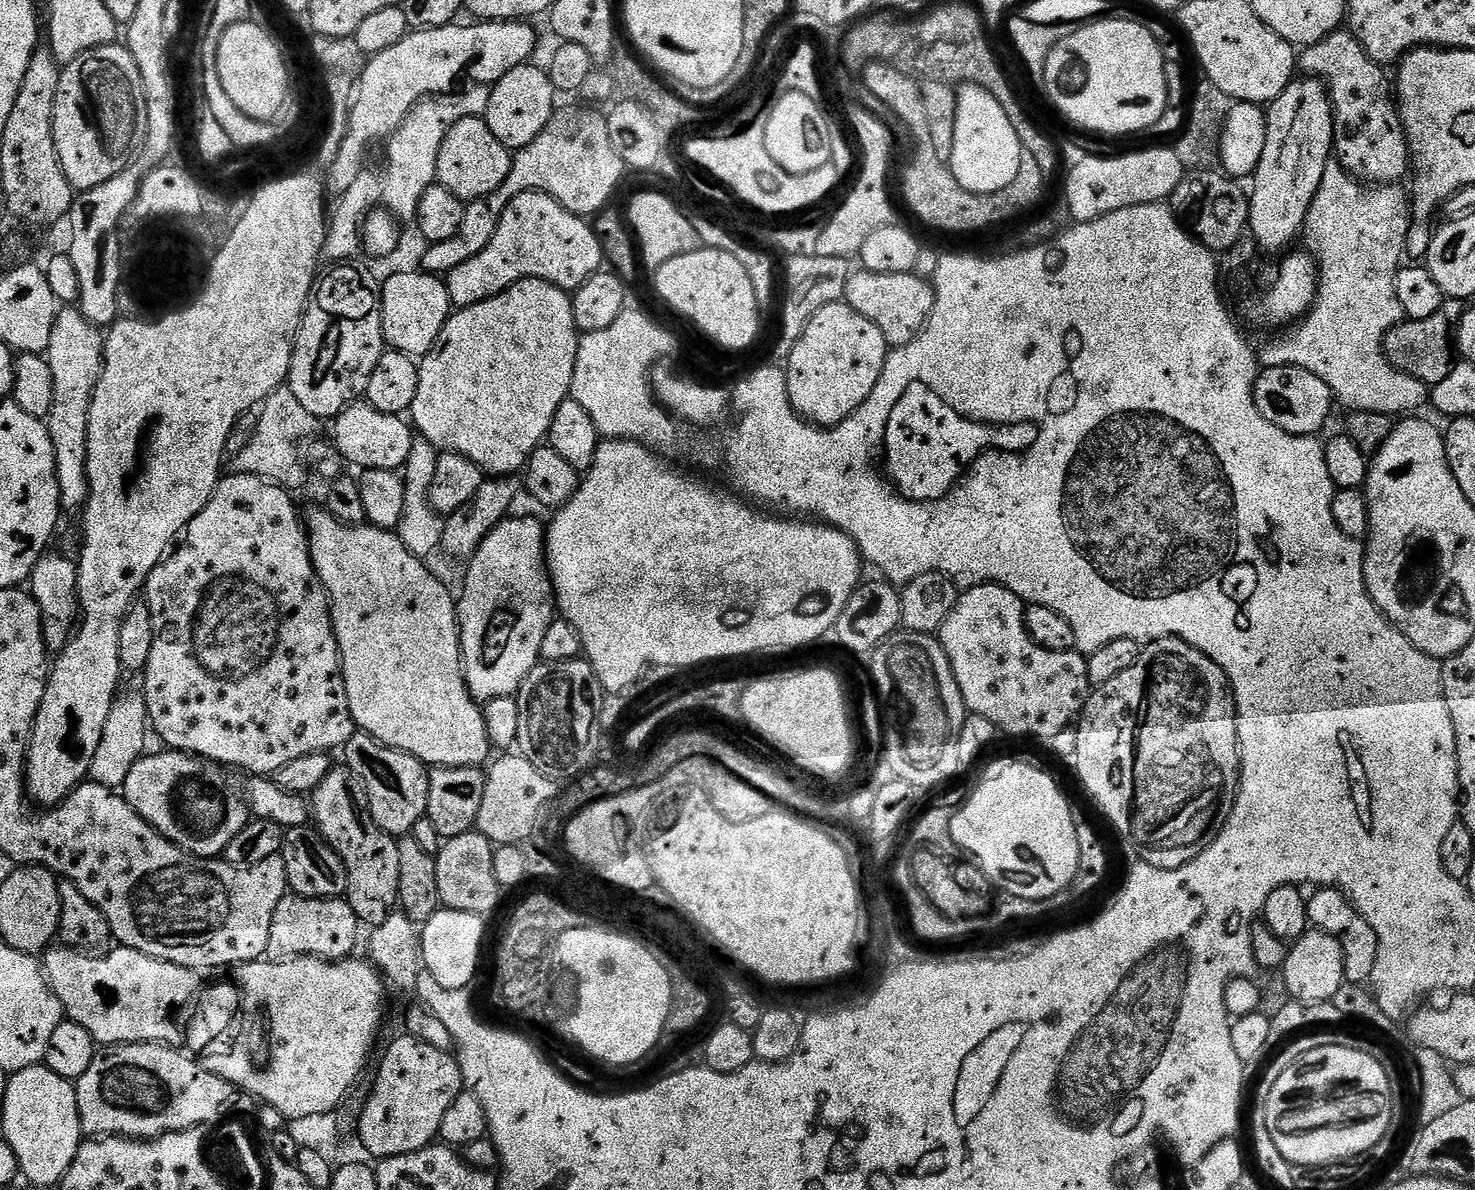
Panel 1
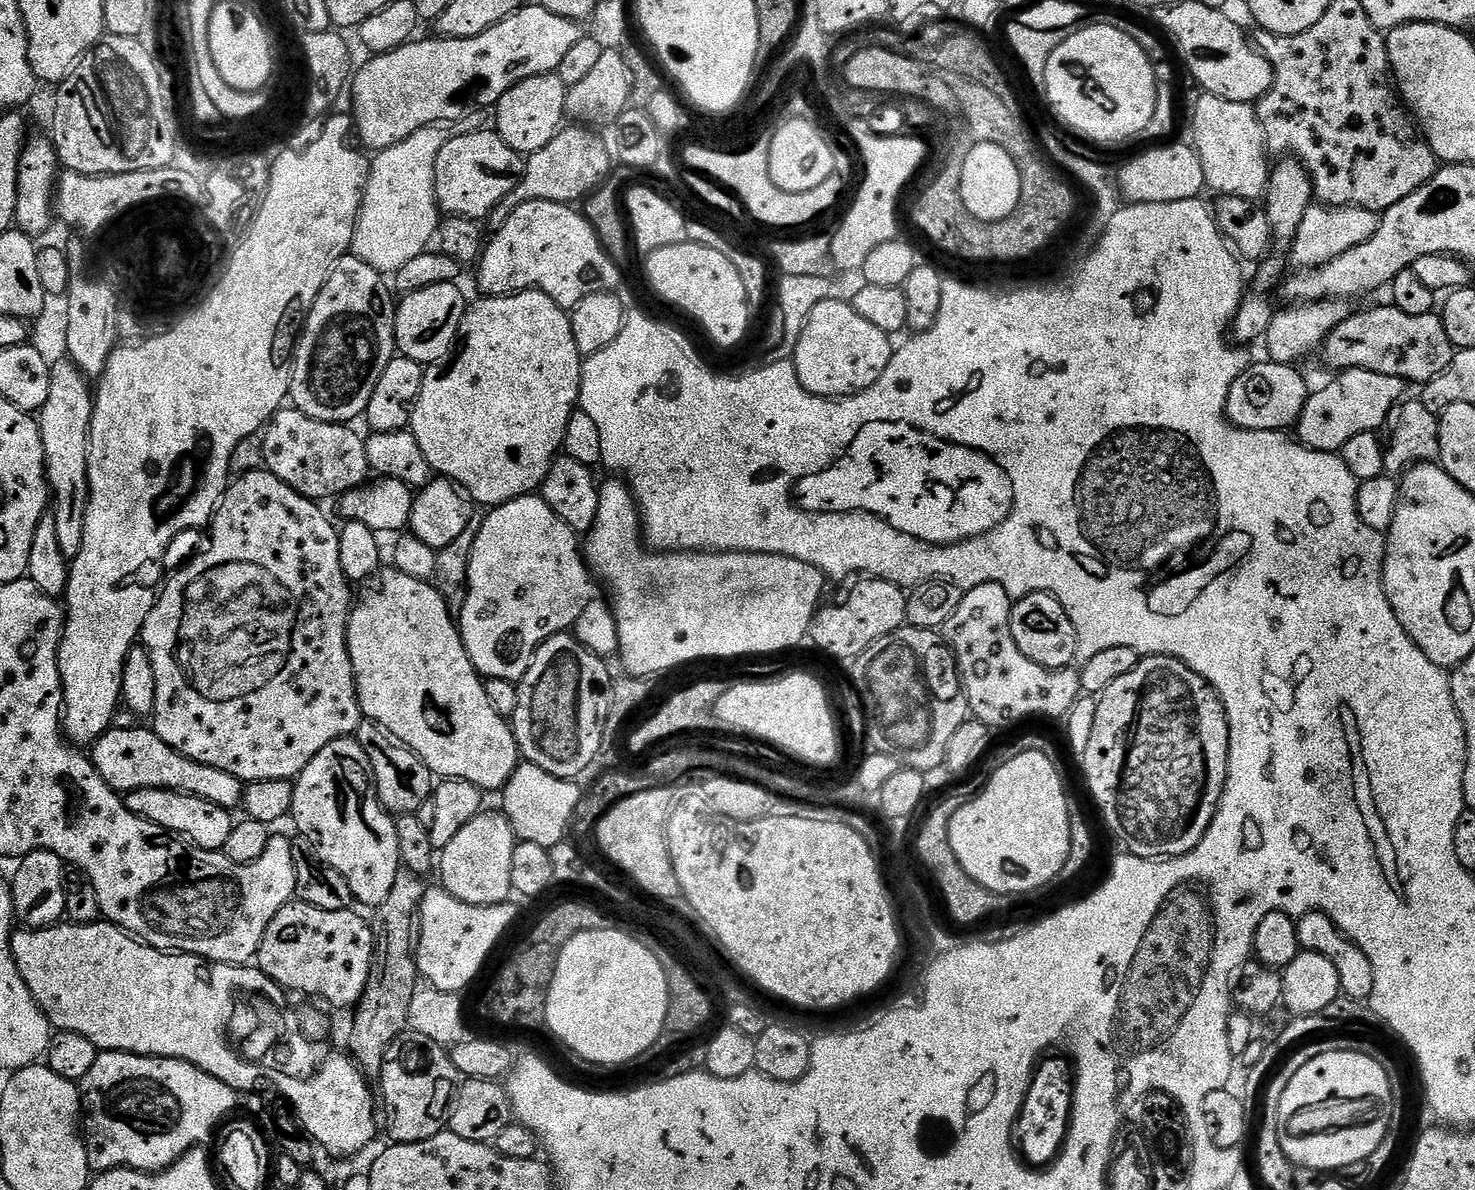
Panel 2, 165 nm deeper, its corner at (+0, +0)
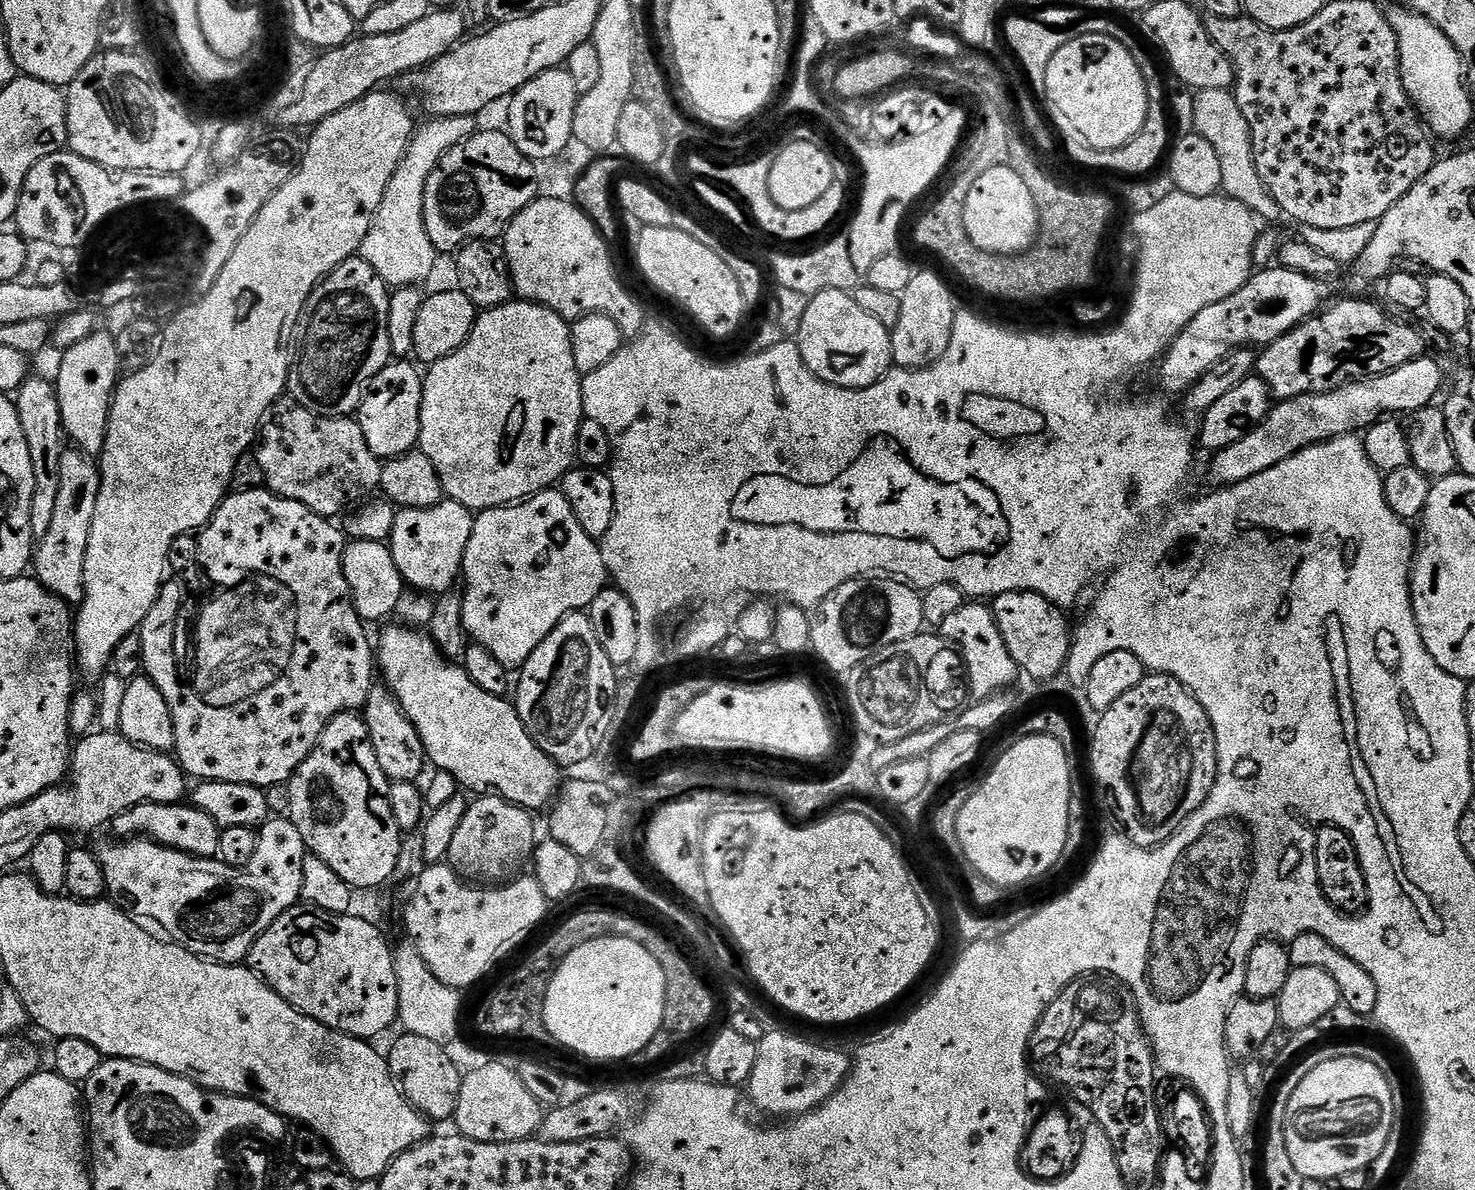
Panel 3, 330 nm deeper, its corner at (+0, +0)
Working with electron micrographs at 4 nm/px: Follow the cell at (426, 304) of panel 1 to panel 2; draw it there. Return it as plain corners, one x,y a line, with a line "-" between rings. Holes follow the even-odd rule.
459,283
439,284
438,286
426,286
422,290
414,290
407,293
396,305
396,346
399,355
410,358
414,362
423,364
439,364
441,360
447,360
453,351
454,345
460,335
460,323
464,313
468,311
469,301
464,301
464,292

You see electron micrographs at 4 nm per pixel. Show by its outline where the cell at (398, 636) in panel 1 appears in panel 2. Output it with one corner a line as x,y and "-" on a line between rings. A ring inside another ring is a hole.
392,566
385,567
372,586
373,588
361,600
359,597
353,603
352,611
348,614
348,653
350,654
350,662
354,666
356,697
360,703
363,719
383,728
394,739
399,740
410,751
415,752
437,777
449,780
462,778
466,782
474,782
474,786
484,789
485,793
499,793
514,774
517,764
521,763
520,748
516,744
516,735
512,733
511,723
505,717
500,716
498,710
494,710
494,706
490,706
490,698
486,698
484,680
480,673
476,671
476,667
470,662
470,654
466,654
466,646
460,637
457,621
448,612
442,594
436,589
434,583
419,580
410,574
402,574

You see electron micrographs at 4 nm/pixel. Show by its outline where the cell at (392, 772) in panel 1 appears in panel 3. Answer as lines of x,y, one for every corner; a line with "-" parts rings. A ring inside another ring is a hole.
373,683
370,694
364,703
362,715
368,737
374,746
374,754
389,781
417,783
421,779
424,768
426,769
424,743
418,730
414,730
414,722
410,722
410,718
406,718
402,706
396,701
391,690
383,683

